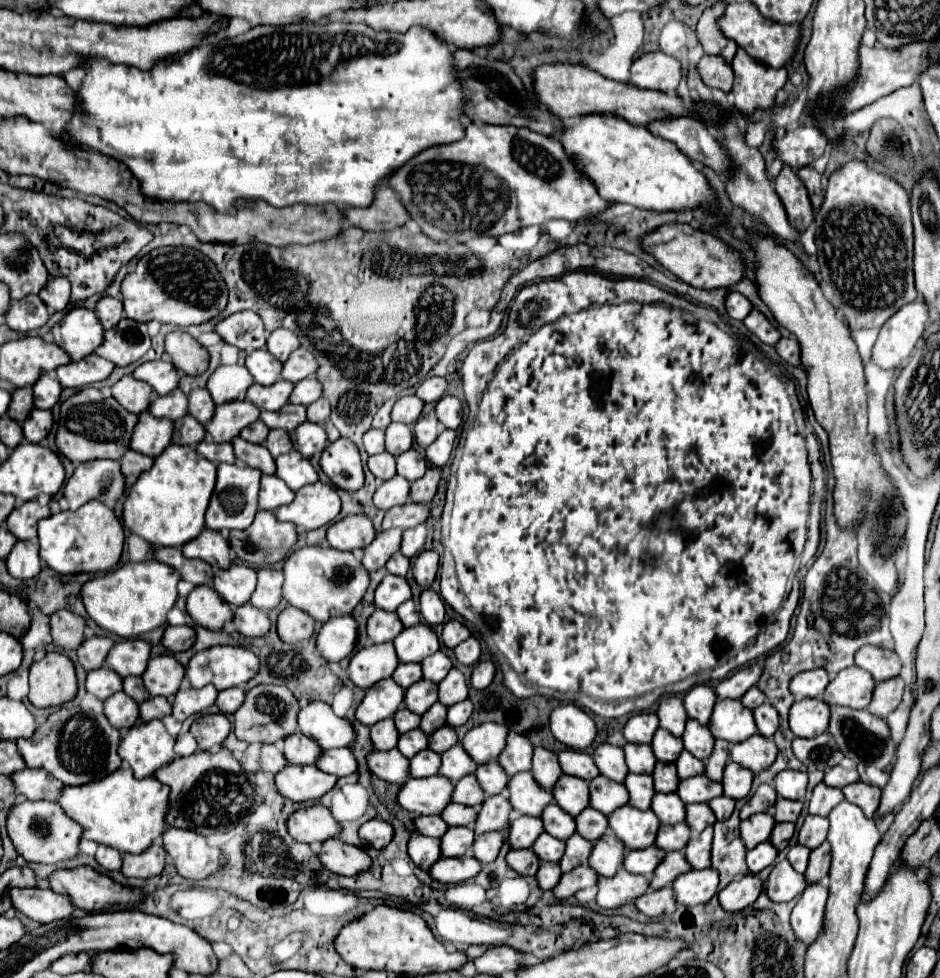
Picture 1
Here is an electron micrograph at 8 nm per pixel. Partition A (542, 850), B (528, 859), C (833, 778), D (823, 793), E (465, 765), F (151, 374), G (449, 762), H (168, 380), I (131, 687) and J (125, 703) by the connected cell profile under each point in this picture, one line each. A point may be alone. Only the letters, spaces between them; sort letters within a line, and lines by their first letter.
A
B
C
D
E G
F H
I
J

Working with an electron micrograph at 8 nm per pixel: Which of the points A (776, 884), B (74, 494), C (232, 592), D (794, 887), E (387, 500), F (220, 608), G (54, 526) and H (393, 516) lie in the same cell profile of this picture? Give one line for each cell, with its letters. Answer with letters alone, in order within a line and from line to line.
A D
B
C
E
F
G
H

